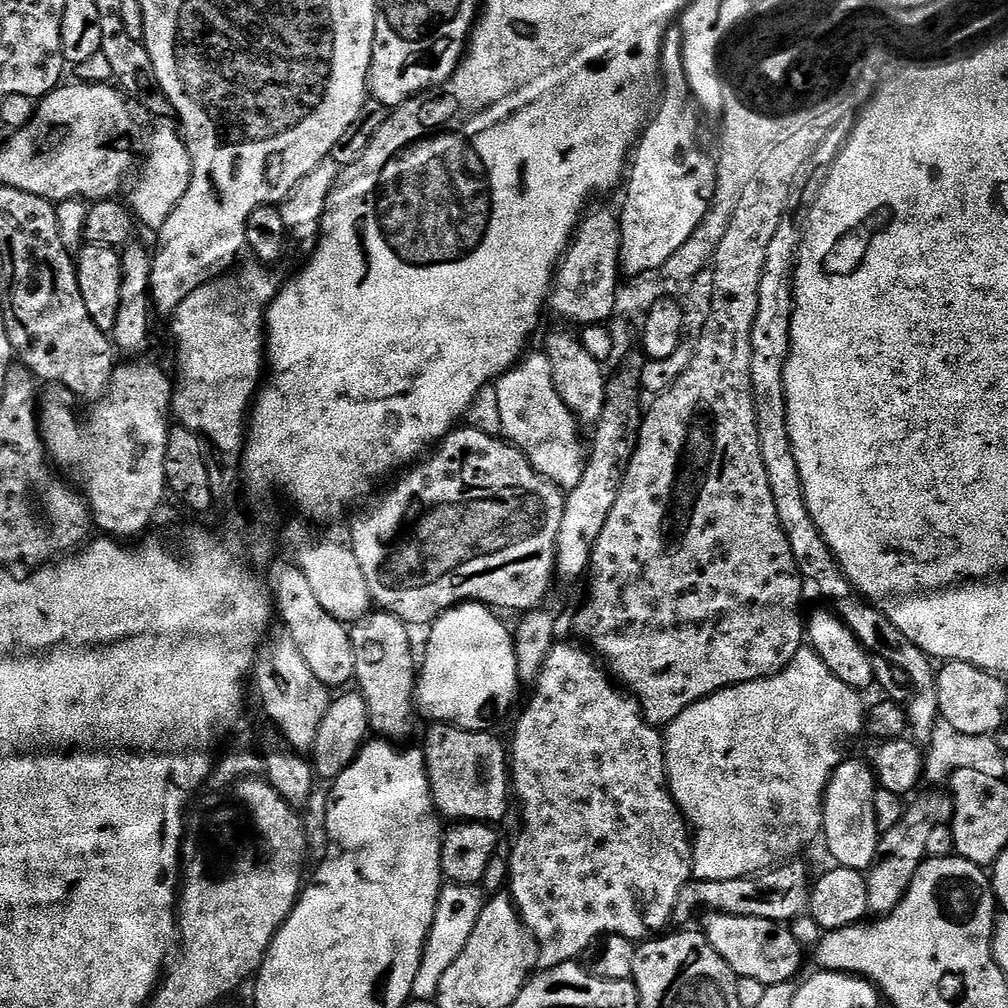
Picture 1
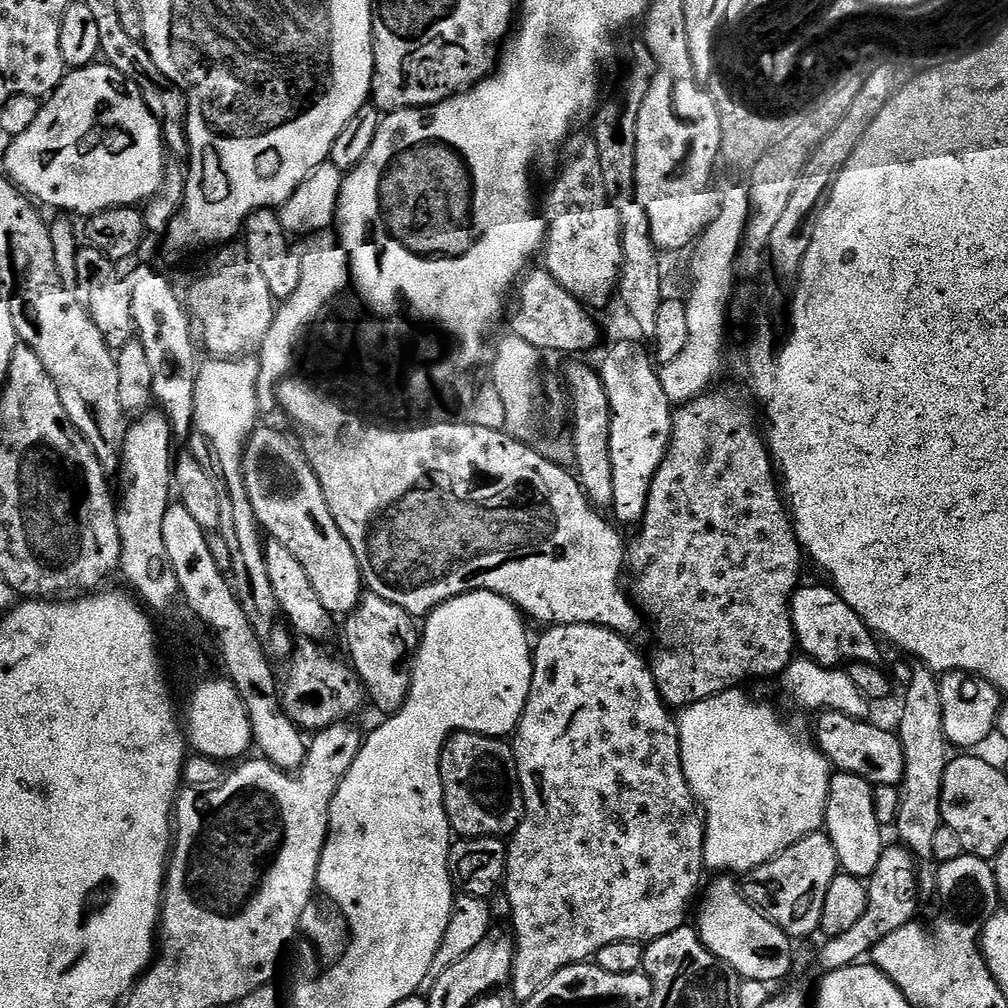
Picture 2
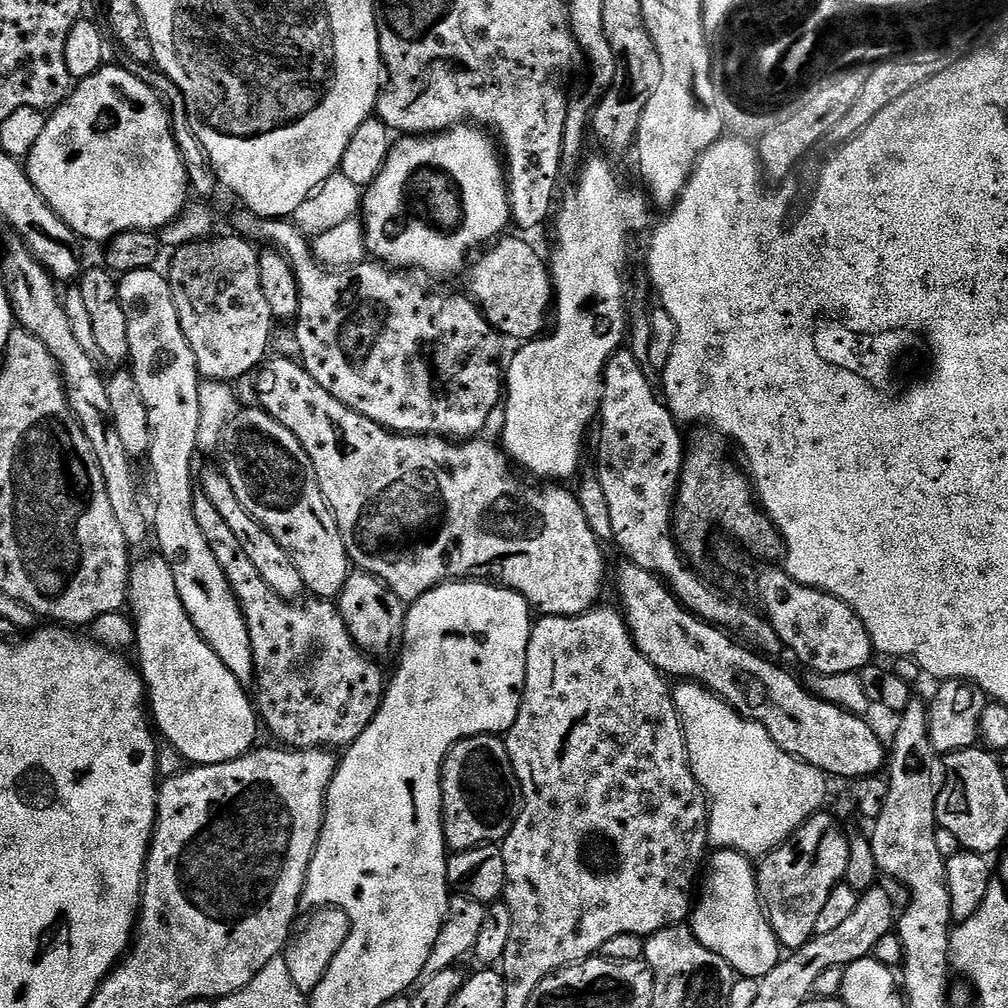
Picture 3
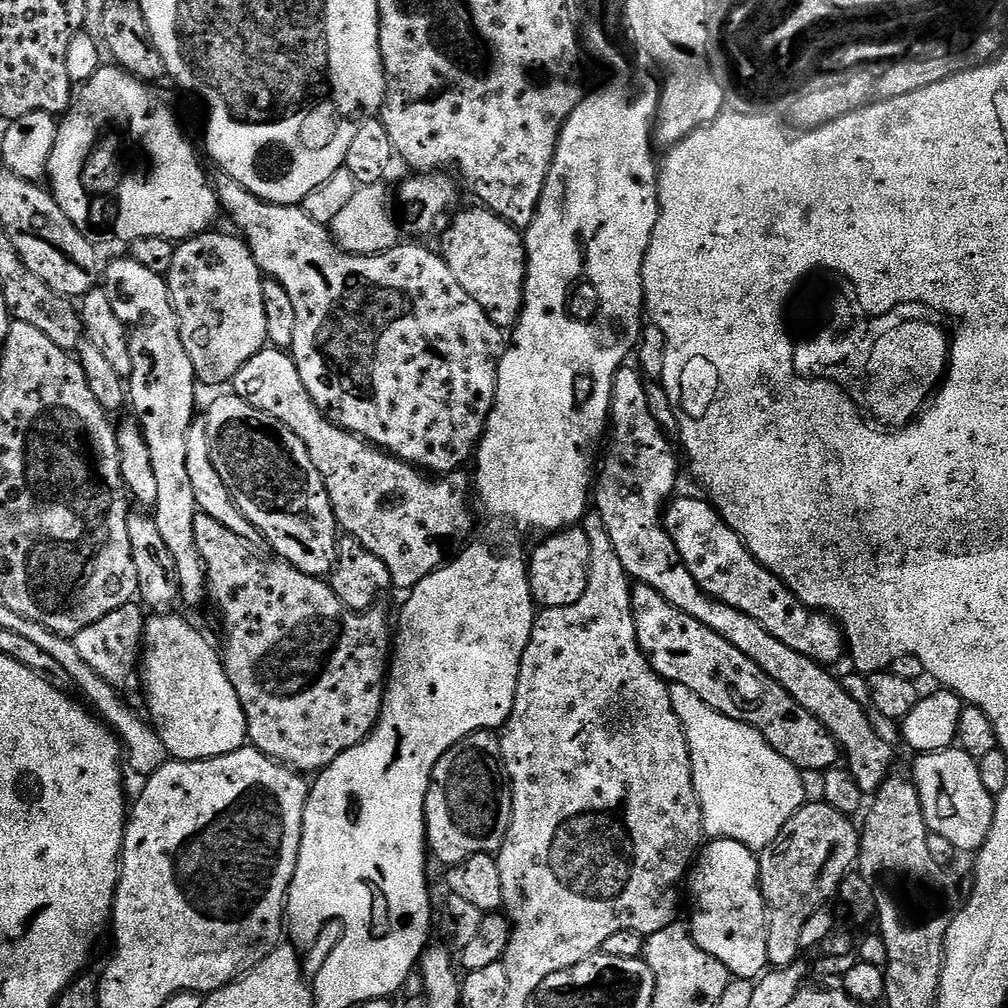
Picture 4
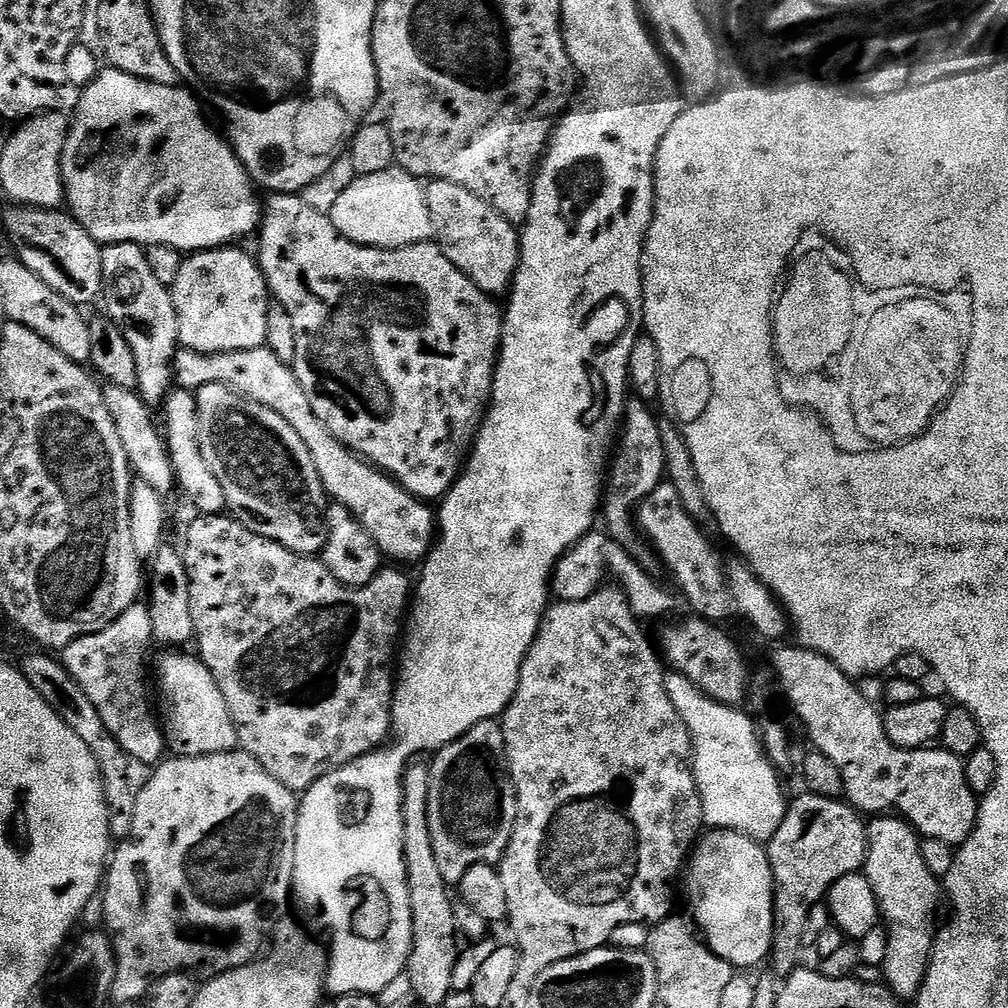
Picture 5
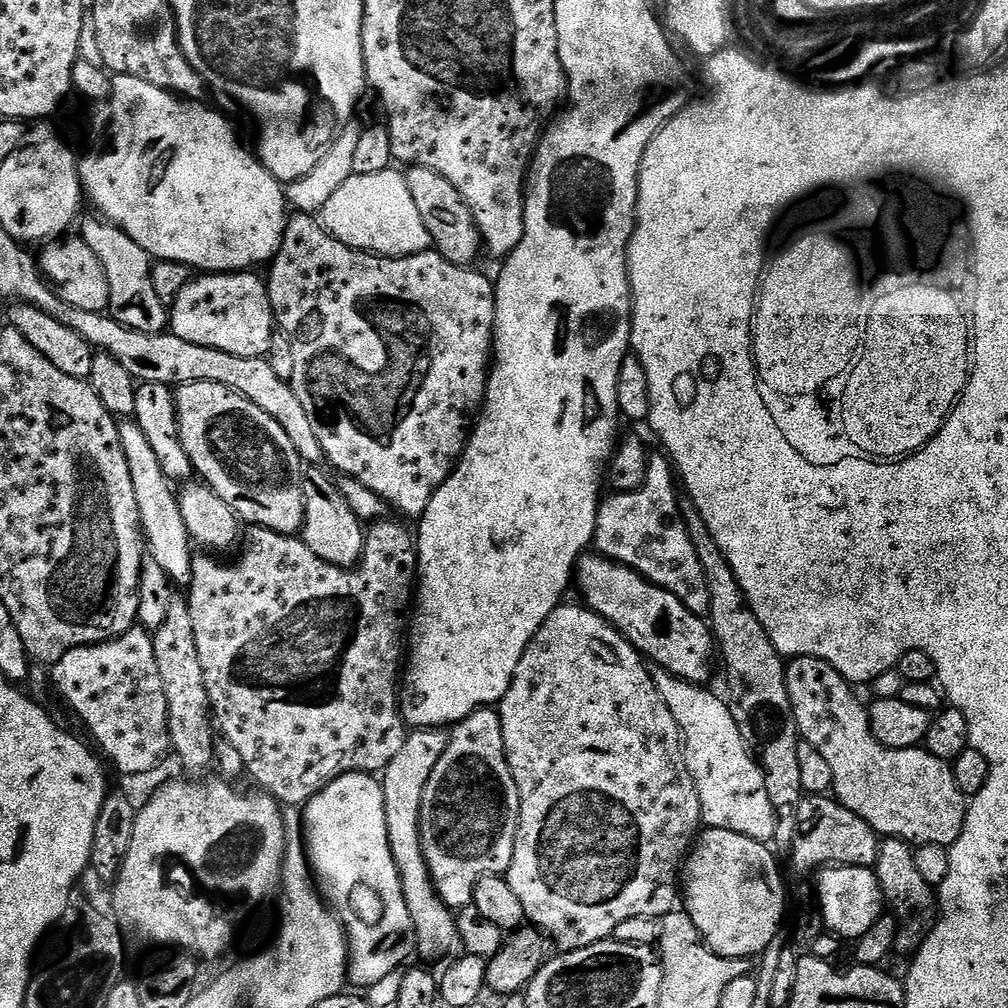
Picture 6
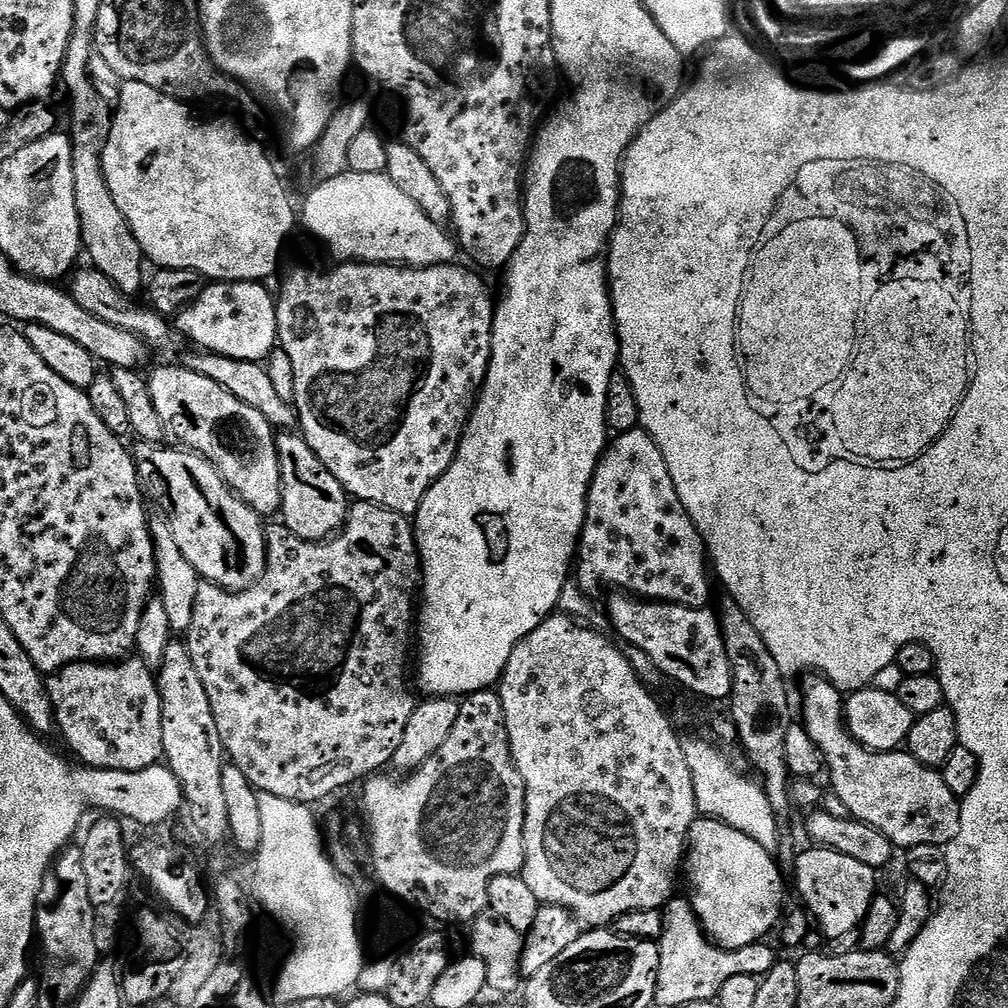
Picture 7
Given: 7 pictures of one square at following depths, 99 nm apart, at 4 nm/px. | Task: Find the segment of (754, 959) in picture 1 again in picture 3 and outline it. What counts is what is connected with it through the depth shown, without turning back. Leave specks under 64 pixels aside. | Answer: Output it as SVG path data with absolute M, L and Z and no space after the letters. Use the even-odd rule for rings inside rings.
M729 848L713 851L707 857L702 887L690 913L690 927L698 942L702 942L706 950L722 957L737 977L759 981L770 974L776 961L781 959L781 945L767 918L764 905L760 903L760 893L756 891L753 861Z

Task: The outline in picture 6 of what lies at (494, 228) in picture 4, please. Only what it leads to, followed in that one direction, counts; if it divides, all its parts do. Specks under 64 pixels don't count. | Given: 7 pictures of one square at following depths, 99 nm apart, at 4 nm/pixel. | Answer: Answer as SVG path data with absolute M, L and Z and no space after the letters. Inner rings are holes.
M412 166L407 169L406 179L410 186L410 194L414 198L414 206L418 206L418 214L422 214L422 222L426 222L426 230L430 230L432 248L446 257L450 262L461 266L472 266L482 256L482 241L476 220L468 204L458 194L458 190L442 174L430 170L426 166Z

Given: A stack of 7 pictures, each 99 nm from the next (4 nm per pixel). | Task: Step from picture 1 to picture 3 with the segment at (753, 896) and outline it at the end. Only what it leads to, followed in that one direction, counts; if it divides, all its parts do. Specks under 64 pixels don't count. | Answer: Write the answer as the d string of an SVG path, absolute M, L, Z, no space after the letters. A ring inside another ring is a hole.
M821 810L815 812L789 840L759 861L756 891L760 893L760 903L764 905L776 939L785 949L800 948L816 935L818 914L822 914L830 890L848 875L850 852L850 836L844 833L843 826L828 810Z

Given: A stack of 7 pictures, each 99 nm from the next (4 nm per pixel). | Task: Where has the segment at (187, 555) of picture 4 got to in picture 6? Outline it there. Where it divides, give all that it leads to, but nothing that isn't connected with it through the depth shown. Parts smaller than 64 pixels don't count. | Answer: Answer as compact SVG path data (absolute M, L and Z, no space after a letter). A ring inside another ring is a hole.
M95 219L85 222L82 238L86 242L86 246L90 246L90 250L94 250L94 254L98 254L98 262L102 262L102 266L106 270L106 282L110 282L108 312L127 328L133 328L146 334L163 333L170 324L170 308L169 305L162 302L162 298L158 298L158 294L154 290L153 261L148 252L142 250L142 246L138 246L138 242L134 242L134 238L130 238L130 234L126 234L111 220Z

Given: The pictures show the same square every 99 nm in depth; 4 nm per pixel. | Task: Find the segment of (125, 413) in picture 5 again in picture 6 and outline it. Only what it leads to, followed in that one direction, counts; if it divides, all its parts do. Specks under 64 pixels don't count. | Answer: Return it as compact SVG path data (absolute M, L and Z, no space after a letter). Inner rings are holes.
M134 420L121 421L119 441L122 442L123 454L129 467L134 496L137 499L141 531L148 545L149 553L158 562L158 566L171 578L173 585L186 588L192 581L192 558L194 546L186 524L182 519L179 497L173 483L165 476L162 466L151 449L150 442L142 428Z

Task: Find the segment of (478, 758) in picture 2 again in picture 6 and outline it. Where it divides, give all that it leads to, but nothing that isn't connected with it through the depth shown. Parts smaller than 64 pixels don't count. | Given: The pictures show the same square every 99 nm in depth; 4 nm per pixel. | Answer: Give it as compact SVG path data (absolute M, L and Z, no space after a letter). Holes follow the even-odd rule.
M495 707L479 708L451 729L446 754L442 754L438 766L434 766L434 774L430 774L430 782L426 782L426 794L422 794L422 850L426 854L436 892L448 908L459 910L469 907L483 876L507 873L510 858L514 858L519 821L518 786L506 758L500 713Z

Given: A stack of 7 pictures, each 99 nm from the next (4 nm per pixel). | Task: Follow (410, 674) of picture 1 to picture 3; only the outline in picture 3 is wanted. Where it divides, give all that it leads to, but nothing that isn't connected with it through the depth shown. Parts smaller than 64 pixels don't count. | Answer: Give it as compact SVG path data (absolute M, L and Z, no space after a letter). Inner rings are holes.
M353 571L346 578L346 586L342 586L338 597L340 617L346 622L352 640L367 655L377 661L384 662L387 656L395 657L404 643L404 620L408 617L405 601L390 590L376 576L369 572Z

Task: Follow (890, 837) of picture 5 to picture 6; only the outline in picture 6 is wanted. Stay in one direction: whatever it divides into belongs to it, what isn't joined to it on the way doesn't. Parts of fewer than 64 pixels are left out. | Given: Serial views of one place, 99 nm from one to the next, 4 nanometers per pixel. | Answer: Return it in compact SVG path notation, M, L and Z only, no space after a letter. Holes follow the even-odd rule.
M888 838L881 843L874 871L880 880L880 888L884 891L885 901L890 905L896 917L898 931L895 951L914 954L924 943L934 920L932 907L937 907L938 900L934 895L933 885L928 884L926 878L922 878L918 865L914 862L913 845L899 838Z

